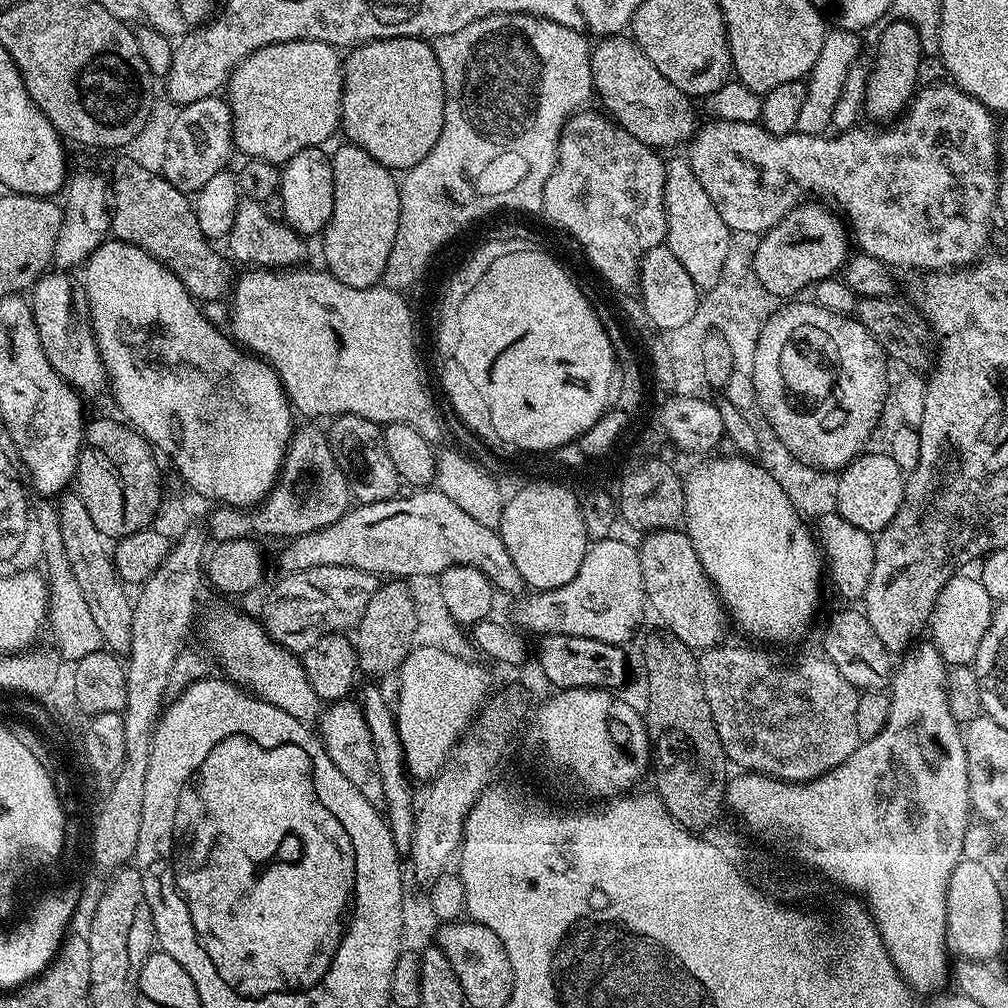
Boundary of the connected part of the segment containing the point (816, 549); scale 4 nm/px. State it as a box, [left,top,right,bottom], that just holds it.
[682,454,826,640]

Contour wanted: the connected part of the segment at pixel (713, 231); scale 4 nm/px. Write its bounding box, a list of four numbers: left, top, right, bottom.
[664,159,734,289]

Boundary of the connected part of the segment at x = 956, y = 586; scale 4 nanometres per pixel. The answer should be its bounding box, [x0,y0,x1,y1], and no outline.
[930,575,994,666]

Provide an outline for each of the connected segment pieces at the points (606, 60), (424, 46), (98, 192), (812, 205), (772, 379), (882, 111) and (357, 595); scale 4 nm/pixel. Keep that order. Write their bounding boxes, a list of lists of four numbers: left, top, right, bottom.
[[592,34,698,150],[340,36,444,170],[52,171,112,270],[752,202,850,298],[752,302,890,474],[864,20,920,122],[258,566,381,654]]

